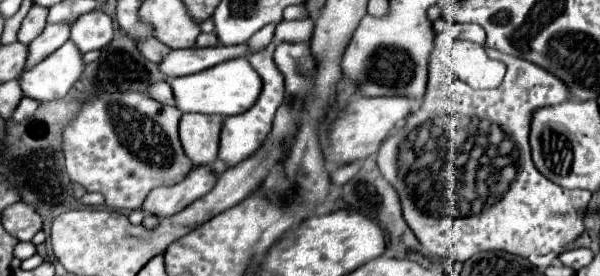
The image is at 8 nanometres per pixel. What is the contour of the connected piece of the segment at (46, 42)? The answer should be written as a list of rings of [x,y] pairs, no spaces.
[[[47,24],[45,30],[29,44],[29,58],[27,68],[41,62],[45,56],[55,52],[59,46],[63,46],[69,40],[71,24]]]

